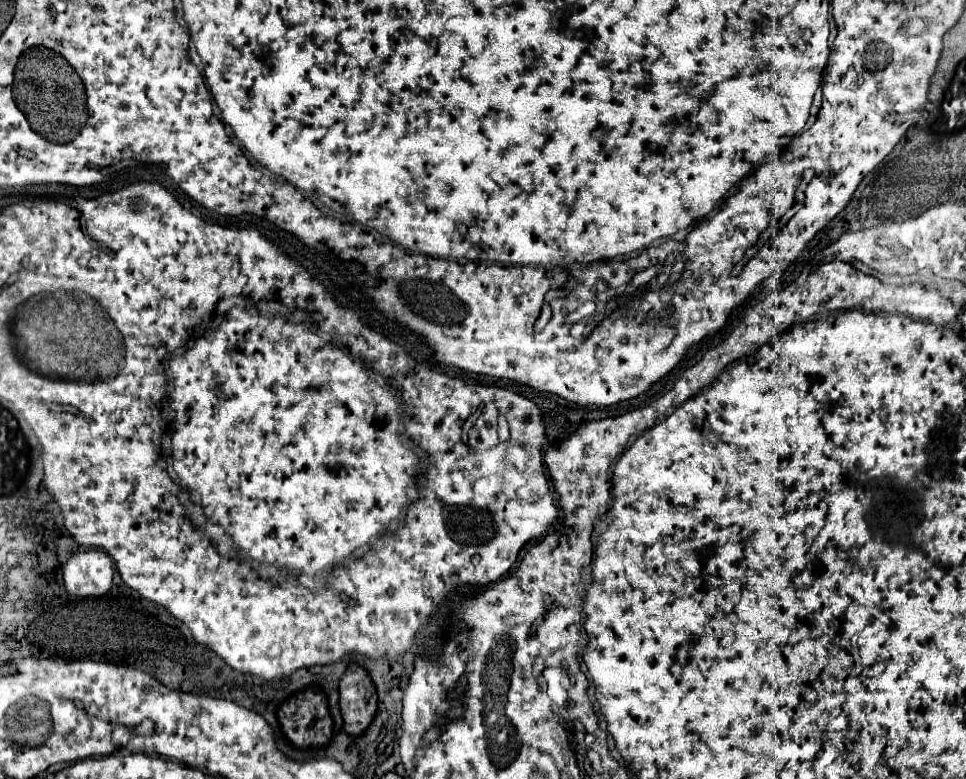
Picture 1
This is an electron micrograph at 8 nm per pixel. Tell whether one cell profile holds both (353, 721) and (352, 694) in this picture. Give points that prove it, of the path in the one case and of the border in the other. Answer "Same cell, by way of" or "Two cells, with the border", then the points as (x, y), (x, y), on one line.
Same cell, by way of (345, 707)

